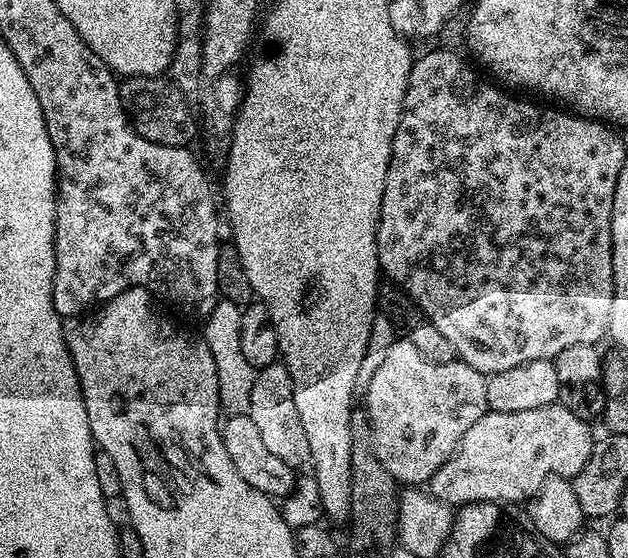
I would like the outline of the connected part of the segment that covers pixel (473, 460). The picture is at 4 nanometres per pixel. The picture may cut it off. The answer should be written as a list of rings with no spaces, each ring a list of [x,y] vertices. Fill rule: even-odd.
[[[560,402],[551,406],[539,406],[539,410],[515,410],[514,412],[488,411],[483,418],[479,418],[479,422],[475,422],[475,426],[471,426],[471,430],[467,430],[467,434],[461,440],[461,444],[457,447],[457,451],[454,452],[453,457],[443,466],[439,466],[437,473],[429,479],[427,491],[436,500],[441,500],[450,506],[464,506],[466,504],[478,504],[479,502],[506,506],[505,504],[517,504],[520,500],[526,499],[525,501],[528,501],[537,495],[537,492],[547,478],[551,478],[552,476],[568,476],[572,478],[579,474],[579,470],[583,470],[583,466],[587,466],[595,443],[595,435],[593,436],[593,432],[589,427],[591,427],[590,421],[579,418],[571,410],[567,410],[565,405]]]

